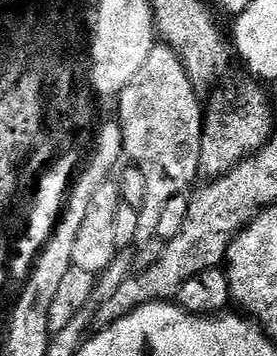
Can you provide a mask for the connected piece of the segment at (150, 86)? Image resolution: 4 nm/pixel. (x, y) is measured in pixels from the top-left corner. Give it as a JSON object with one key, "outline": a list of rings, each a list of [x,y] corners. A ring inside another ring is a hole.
{"outline":[[[166,45],[155,46],[149,53],[145,65],[141,65],[141,70],[133,77],[133,81],[129,81],[129,85],[125,85],[125,89],[117,96],[119,103],[117,122],[123,130],[124,156],[134,166],[139,167],[145,177],[145,205],[138,208],[136,244],[142,245],[156,238],[157,225],[161,225],[161,212],[165,210],[165,205],[169,205],[173,197],[190,192],[196,182],[194,179],[200,178],[205,107],[199,104],[199,98],[200,92],[191,84],[189,73],[185,73],[181,57],[173,48]]]}

